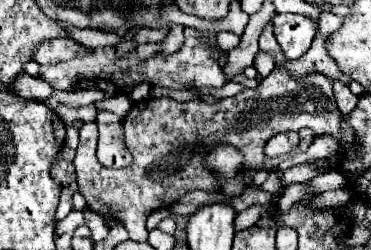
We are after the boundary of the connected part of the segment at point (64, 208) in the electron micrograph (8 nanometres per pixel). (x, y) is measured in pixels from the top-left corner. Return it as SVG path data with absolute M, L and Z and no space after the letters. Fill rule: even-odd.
M62 192L62 198L60 198L60 204L58 204L58 210L56 210L56 220L64 220L72 210L72 196L68 192Z

